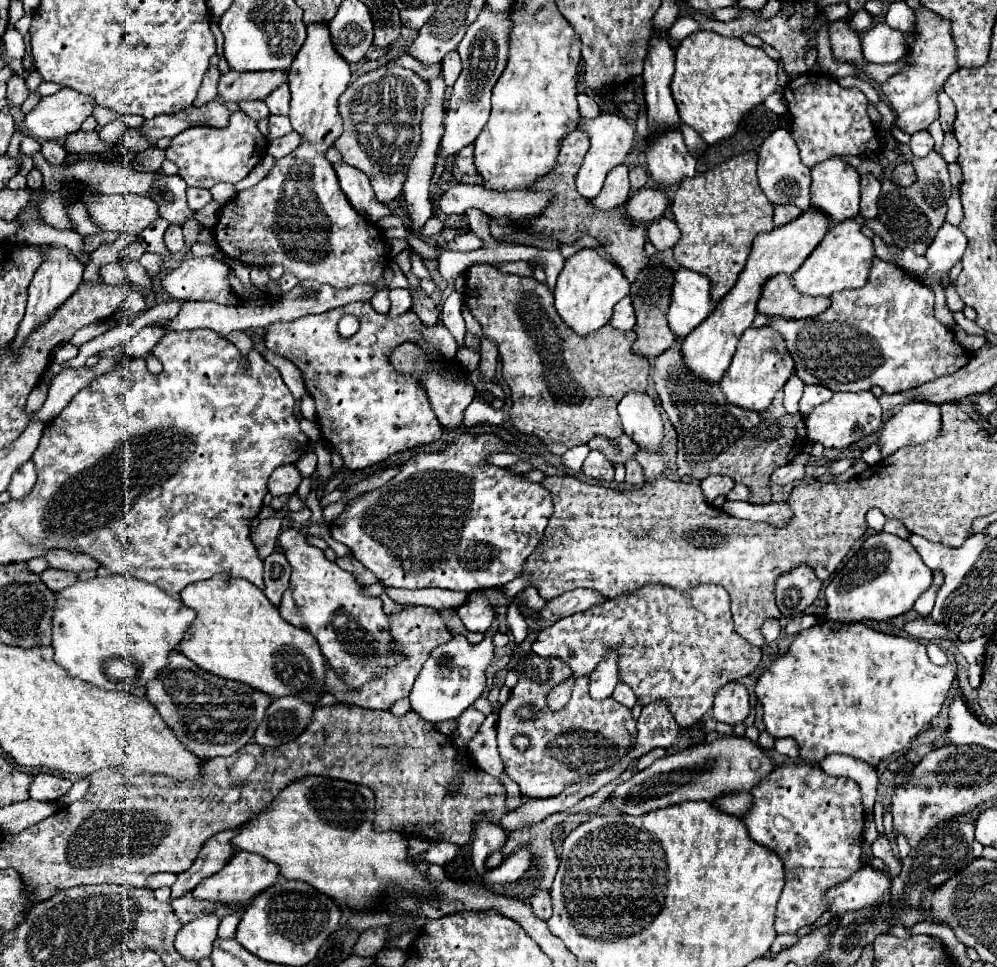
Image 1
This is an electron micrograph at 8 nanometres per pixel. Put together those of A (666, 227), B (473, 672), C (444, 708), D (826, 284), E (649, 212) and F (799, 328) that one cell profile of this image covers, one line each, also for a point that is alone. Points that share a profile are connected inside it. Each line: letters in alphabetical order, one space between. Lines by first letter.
A
B C
D
E
F

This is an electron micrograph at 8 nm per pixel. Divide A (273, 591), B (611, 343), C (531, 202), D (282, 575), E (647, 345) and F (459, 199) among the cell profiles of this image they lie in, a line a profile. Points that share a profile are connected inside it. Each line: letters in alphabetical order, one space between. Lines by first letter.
A D
B
C F
E

